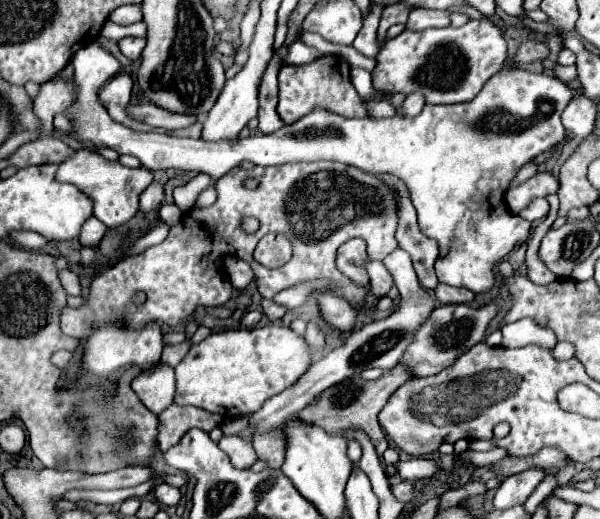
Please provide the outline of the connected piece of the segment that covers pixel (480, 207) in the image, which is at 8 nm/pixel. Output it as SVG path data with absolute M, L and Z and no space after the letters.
M94 41L88 47L80 49L74 59L74 79L78 85L78 99L66 111L66 117L72 123L72 131L80 139L94 143L96 147L116 149L118 153L134 155L140 159L142 167L156 169L182 169L194 173L206 173L212 179L222 177L232 167L242 161L252 161L256 165L282 165L288 161L340 161L352 167L364 169L364 173L390 173L400 177L412 197L412 203L418 211L420 229L434 237L440 243L440 255L436 259L436 275L442 283L452 287L464 287L474 293L490 291L496 283L494 267L508 255L516 245L524 243L530 231L530 221L510 215L504 205L504 191L514 179L516 171L536 155L548 151L554 143L564 139L564 127L560 127L560 115L564 107L572 101L572 89L560 83L556 77L544 73L530 73L524 69L504 69L492 77L484 89L468 103L460 105L426 105L416 117L392 117L392 119L344 119L326 109L316 109L296 123L282 127L280 131L269 134L250 135L248 126L240 132L238 139L228 141L204 141L204 139L180 139L164 133L136 133L120 123L114 123L108 111L98 103L98 89L110 81L120 71L120 61L100 43Z

